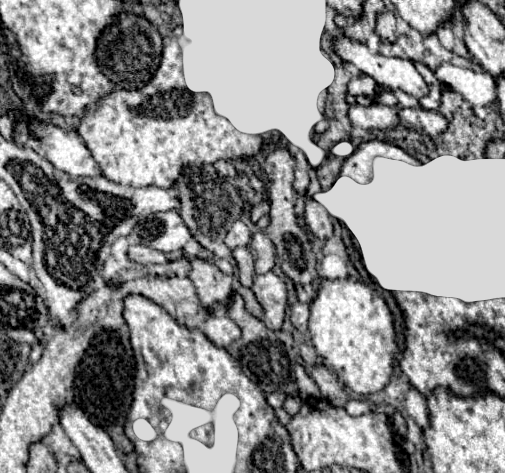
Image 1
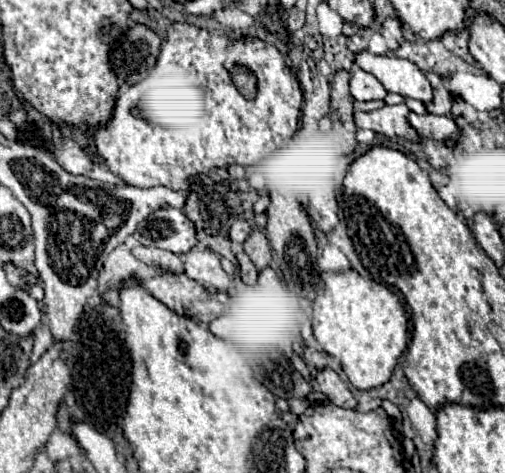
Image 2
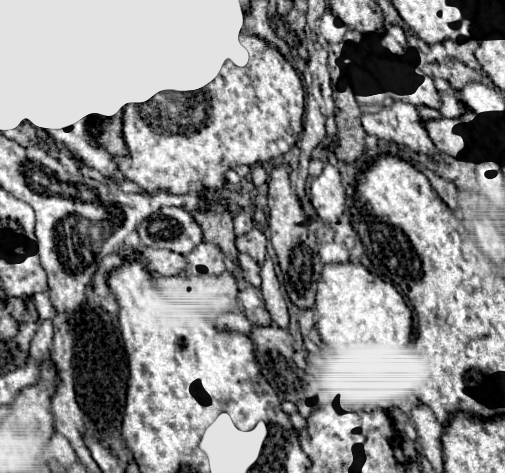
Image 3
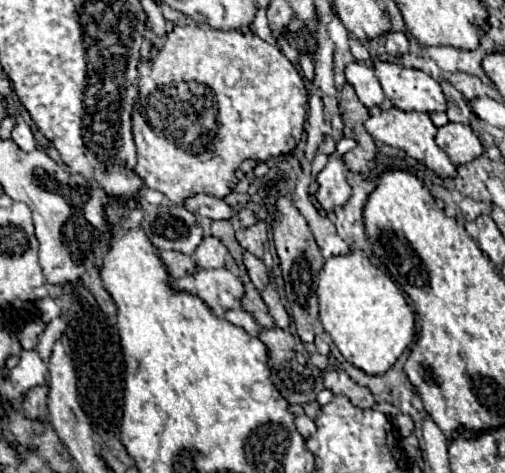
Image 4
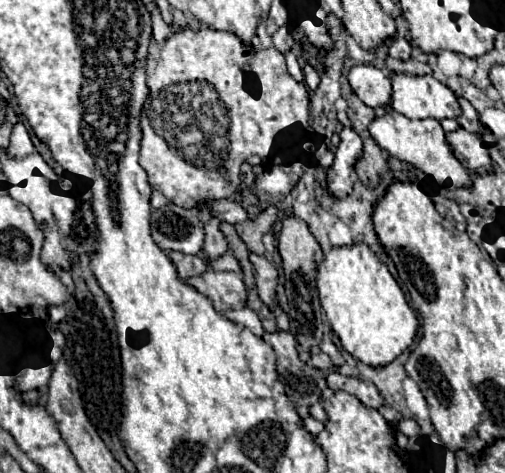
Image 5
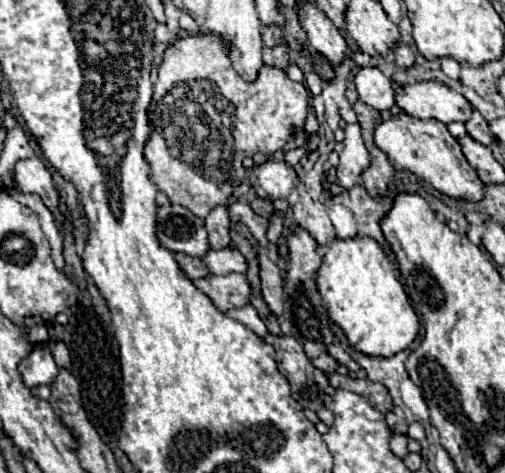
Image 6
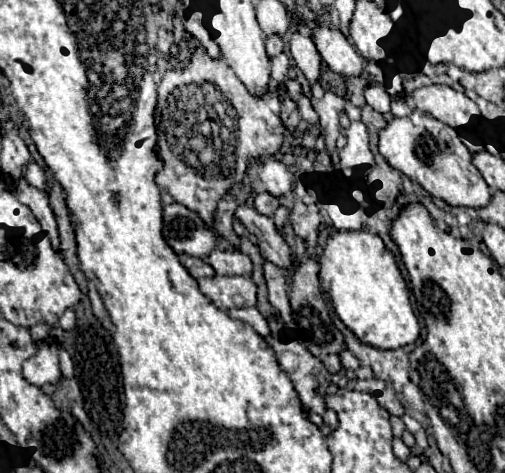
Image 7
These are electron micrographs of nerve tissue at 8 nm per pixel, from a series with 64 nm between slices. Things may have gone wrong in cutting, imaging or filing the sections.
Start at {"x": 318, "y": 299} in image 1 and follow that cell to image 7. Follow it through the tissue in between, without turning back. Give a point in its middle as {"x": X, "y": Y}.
{"x": 370, "y": 296}

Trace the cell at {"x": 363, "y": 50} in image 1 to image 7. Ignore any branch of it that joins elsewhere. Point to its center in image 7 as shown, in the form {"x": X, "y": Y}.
{"x": 443, "y": 103}

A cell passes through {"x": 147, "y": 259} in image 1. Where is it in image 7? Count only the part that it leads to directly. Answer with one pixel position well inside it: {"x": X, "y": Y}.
{"x": 199, "y": 269}

